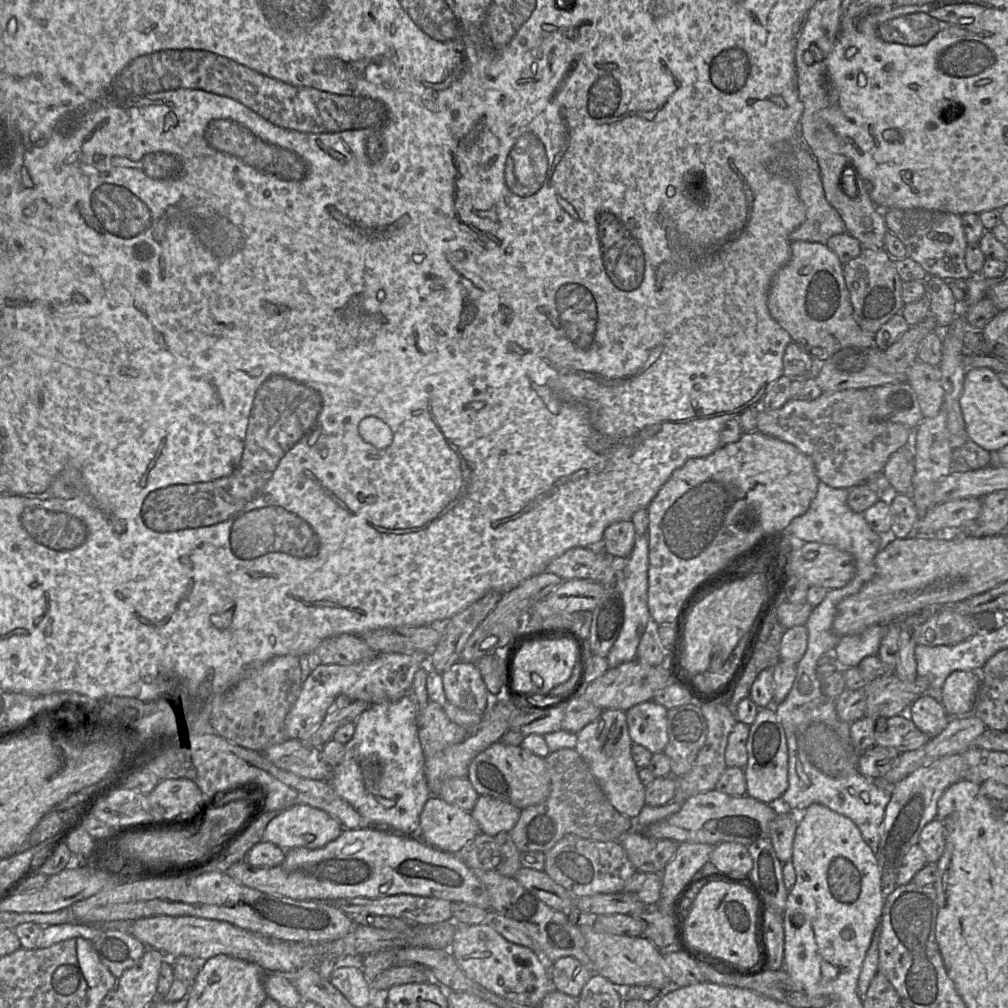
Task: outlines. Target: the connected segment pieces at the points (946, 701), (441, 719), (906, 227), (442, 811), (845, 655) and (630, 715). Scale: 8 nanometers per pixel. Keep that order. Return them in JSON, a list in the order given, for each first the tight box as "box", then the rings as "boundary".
[{"box":[941,671,981,718],"boundary":[[[955,671],[945,680],[942,687],[941,704],[950,718],[968,715],[972,712],[981,687],[977,673]]]},{"box":[416,701,466,757],"boundary":[[[429,701],[417,713],[416,723],[419,742],[425,757],[461,742],[466,735],[466,728],[460,726],[445,715],[442,707]]]},{"box":[884,208,972,279],"boundary":[[[921,208],[884,209],[887,230],[905,245],[907,256],[916,261],[930,276],[942,279],[969,279],[972,273],[966,266],[965,253],[968,241],[960,215]]]},{"box":[418,796,480,854],"boundary":[[[430,796],[419,818],[418,838],[441,851],[457,854],[480,829],[470,812]]]},{"box":[835,624,885,667],"boundary":[[[876,624],[863,631],[842,636],[835,646],[836,658],[846,667],[857,667],[865,657],[878,653],[885,625]]]},{"box":[625,700,668,754],"boundary":[[[650,700],[631,707],[625,713],[631,741],[652,754],[663,752],[668,742],[668,710]]]}]

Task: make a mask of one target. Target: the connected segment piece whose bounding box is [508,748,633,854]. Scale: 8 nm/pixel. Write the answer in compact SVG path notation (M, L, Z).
M564 748L550 752L544 761L550 777L548 798L540 804L522 809L518 821L508 832L520 853L538 851L545 854L567 834L598 842L620 841L627 832L633 829L633 820L620 814L610 804L589 766L575 749Z

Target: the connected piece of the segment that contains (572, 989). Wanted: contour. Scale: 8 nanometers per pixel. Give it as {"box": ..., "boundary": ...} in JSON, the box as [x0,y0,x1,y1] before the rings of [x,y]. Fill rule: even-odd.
{"box":[551,957,594,998],"boundary":[[[562,957],[551,967],[554,989],[577,998],[594,972],[573,957]]]}

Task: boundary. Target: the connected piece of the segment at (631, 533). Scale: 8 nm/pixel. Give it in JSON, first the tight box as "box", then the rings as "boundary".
{"box":[601,520,635,560],"boundary":[[[630,520],[616,522],[604,530],[601,549],[616,560],[625,560],[633,550],[635,538],[635,529]]]}

